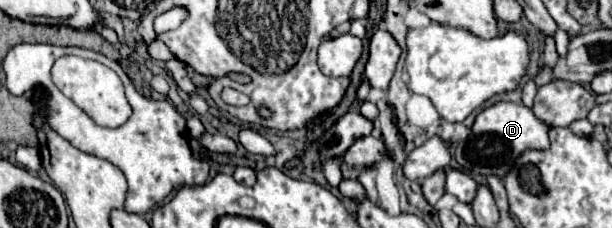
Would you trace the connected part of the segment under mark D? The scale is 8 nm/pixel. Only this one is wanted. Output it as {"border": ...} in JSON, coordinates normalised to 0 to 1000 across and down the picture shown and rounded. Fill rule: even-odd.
{"border":[[[812,447],[799,474],[792,474],[789,491],[779,500],[773,561],[770,561],[770,596],[763,605],[760,640],[757,640],[757,675],[753,658],[743,667],[743,702],[750,719],[750,737],[763,763],[786,763],[786,772],[812,772],[812,781],[825,781],[828,754],[838,737],[838,711],[861,658],[894,658],[897,640],[897,596],[894,596],[894,553],[887,553],[887,535],[881,535],[881,518],[874,518],[871,482],[858,474],[855,456],[838,456],[838,447]]]}

